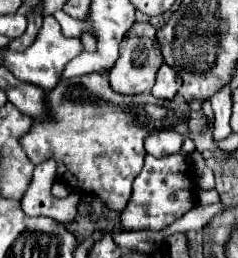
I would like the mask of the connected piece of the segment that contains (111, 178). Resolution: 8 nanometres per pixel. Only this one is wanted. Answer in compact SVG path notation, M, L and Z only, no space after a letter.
M89 73L61 81L47 93L47 105L53 121L35 123L21 139L27 157L35 165L53 157L59 165L57 179L61 183L71 191L101 197L113 211L125 209L131 197L131 183L143 165L143 139L147 135L159 131L189 135L211 129L211 121L203 115L199 103L189 103L185 99L157 99L151 93L121 95L111 89L105 73Z

